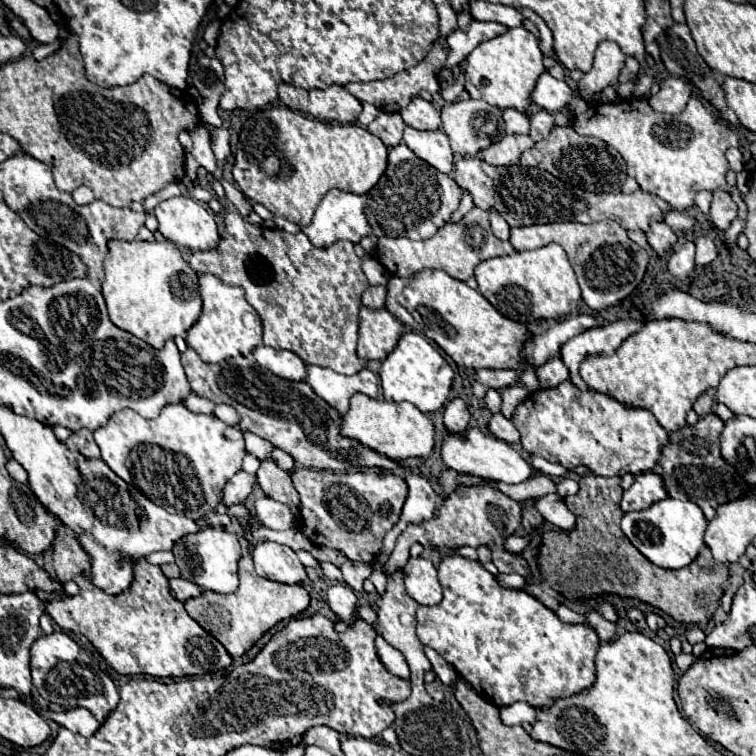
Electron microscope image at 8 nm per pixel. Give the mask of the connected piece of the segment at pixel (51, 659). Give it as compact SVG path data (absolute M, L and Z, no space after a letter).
M54 632L50 636L40 636L30 648L30 670L32 670L32 684L36 686L38 694L62 708L70 710L76 706L88 708L98 722L104 722L106 716L118 704L118 690L110 676L98 670L98 664L66 634Z

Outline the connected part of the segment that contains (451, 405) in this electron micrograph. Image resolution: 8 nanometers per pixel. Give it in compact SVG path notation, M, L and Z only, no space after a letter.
M454 398L446 404L446 408L444 408L444 426L450 432L458 434L458 432L466 430L468 420L470 420L470 412L468 412L468 406L464 404L464 400Z

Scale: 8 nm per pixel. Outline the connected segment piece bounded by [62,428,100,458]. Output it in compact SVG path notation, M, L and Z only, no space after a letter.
M82 428L78 432L72 432L72 436L62 440L62 442L68 444L68 448L72 448L74 452L82 454L84 458L100 458L100 450L98 450L98 446L92 438L92 432L86 430L86 428Z

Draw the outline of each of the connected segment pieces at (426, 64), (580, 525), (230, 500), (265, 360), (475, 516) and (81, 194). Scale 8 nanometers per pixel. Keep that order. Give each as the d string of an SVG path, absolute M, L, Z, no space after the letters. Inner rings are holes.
M436 40L434 46L432 46L432 50L428 52L428 56L426 56L420 64L416 64L414 68L408 68L408 70L404 70L404 72L400 72L400 74L396 74L396 76L392 76L392 78L386 78L386 80L376 80L376 82L350 82L350 84L344 84L344 88L346 88L352 96L356 96L360 102L374 104L376 108L380 108L380 110L384 110L384 112L396 112L396 108L398 108L398 110L404 108L420 90L428 90L430 94L436 94L436 92L440 92L440 88L442 88L444 82L450 82L450 80L452 80L452 70L442 70L444 80L438 80L438 78L434 76L434 70L444 68L446 58L448 58L448 56L446 56L446 50L442 48L440 40Z
M582 476L580 490L574 496L564 498L564 504L576 516L576 528L570 532L542 530L538 548L540 576L524 590L554 612L560 604L570 604L576 598L618 594L656 606L682 624L710 622L720 596L728 586L728 564L716 562L710 550L702 548L696 560L684 568L666 570L654 566L628 544L628 538L620 530L620 520L624 516L620 508L622 492L620 478Z
M238 472L236 476L232 476L228 480L228 484L224 486L224 496L222 496L222 506L230 508L232 504L240 504L248 498L248 494L252 492L256 484L256 476L250 476L246 472Z
M260 344L254 348L254 360L262 368L270 370L272 374L276 374L280 378L286 378L292 382L306 380L306 364L294 352L276 350L276 348L268 348L268 346Z
M482 480L476 486L458 484L458 488L442 502L440 510L432 516L432 520L424 520L420 524L410 524L398 536L396 548L394 548L394 552L392 552L390 560L388 560L388 572L394 572L394 570L402 568L408 562L408 558L410 558L410 554L408 554L410 546L418 542L424 547L427 547L427 543L429 543L433 547L446 546L450 550L454 550L458 546L474 546L474 548L480 546L478 548L478 558L482 562L490 562L491 556L494 554L494 566L498 568L498 572L506 572L506 574L516 572L516 574L526 576L530 572L528 564L526 564L524 558L520 558L516 554L526 548L530 536L526 536L526 538L524 536L510 536L522 522L522 508L524 508L524 504L528 504L528 500L522 500L522 502L510 500L510 496L506 496L504 492L494 488L488 480ZM504 548L508 548L514 554L508 554Z
M80 186L80 188L76 188L76 190L72 192L72 198L74 198L76 204L90 204L90 202L94 200L94 194L92 194L90 188Z

